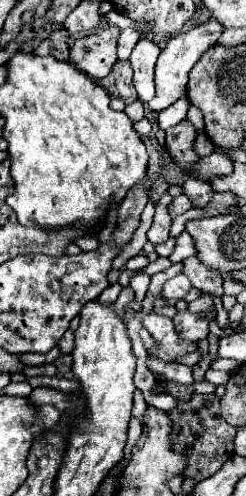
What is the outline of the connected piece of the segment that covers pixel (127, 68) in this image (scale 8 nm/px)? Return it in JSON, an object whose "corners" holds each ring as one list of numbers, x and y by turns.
{"corners":[[117,60,109,72,109,76,101,78,101,86,121,98,125,104,131,104,137,100,137,92,133,88,133,82,131,82,131,76,133,76,133,70,131,70,131,64,129,62,121,62]]}

